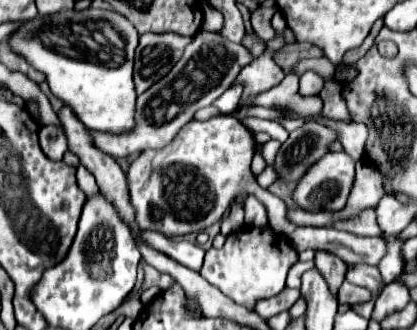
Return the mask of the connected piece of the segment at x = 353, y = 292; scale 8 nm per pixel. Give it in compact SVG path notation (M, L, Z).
M345 281L341 285L341 289L339 289L337 299L339 299L339 303L345 303L345 305L353 307L353 305L371 301L371 293L367 289L363 289L363 287L357 287L357 285L351 285L349 281Z

